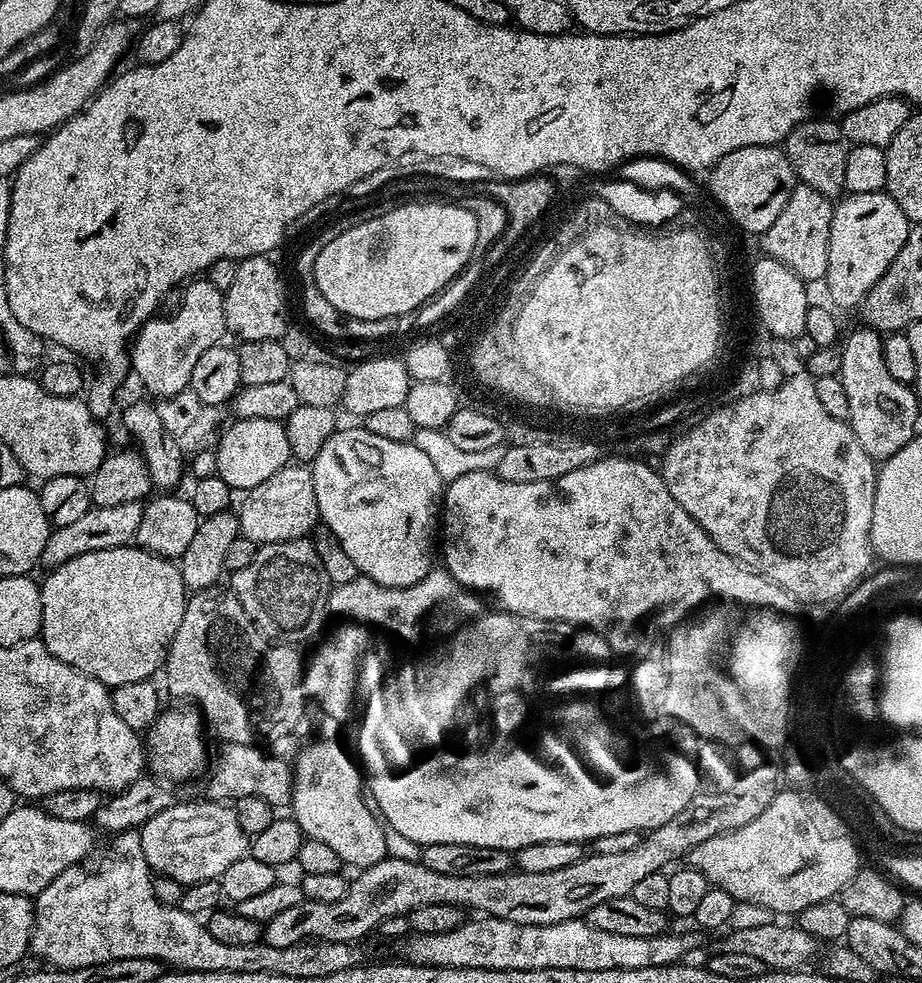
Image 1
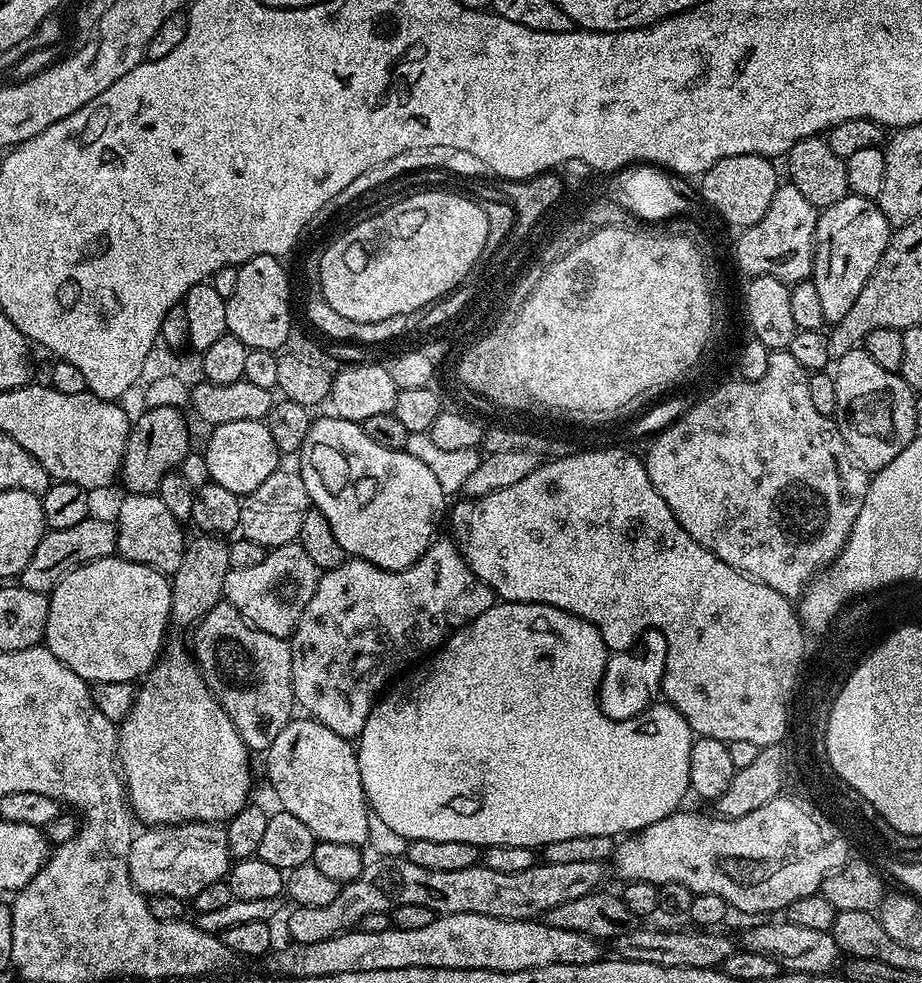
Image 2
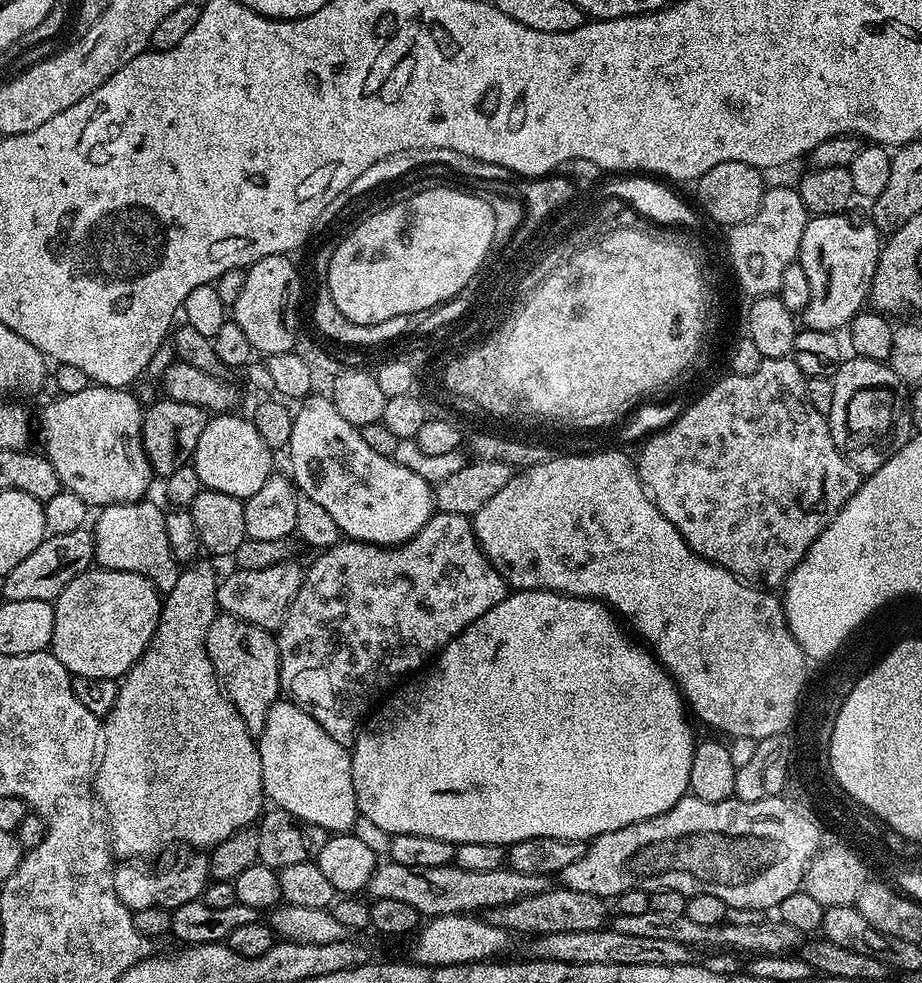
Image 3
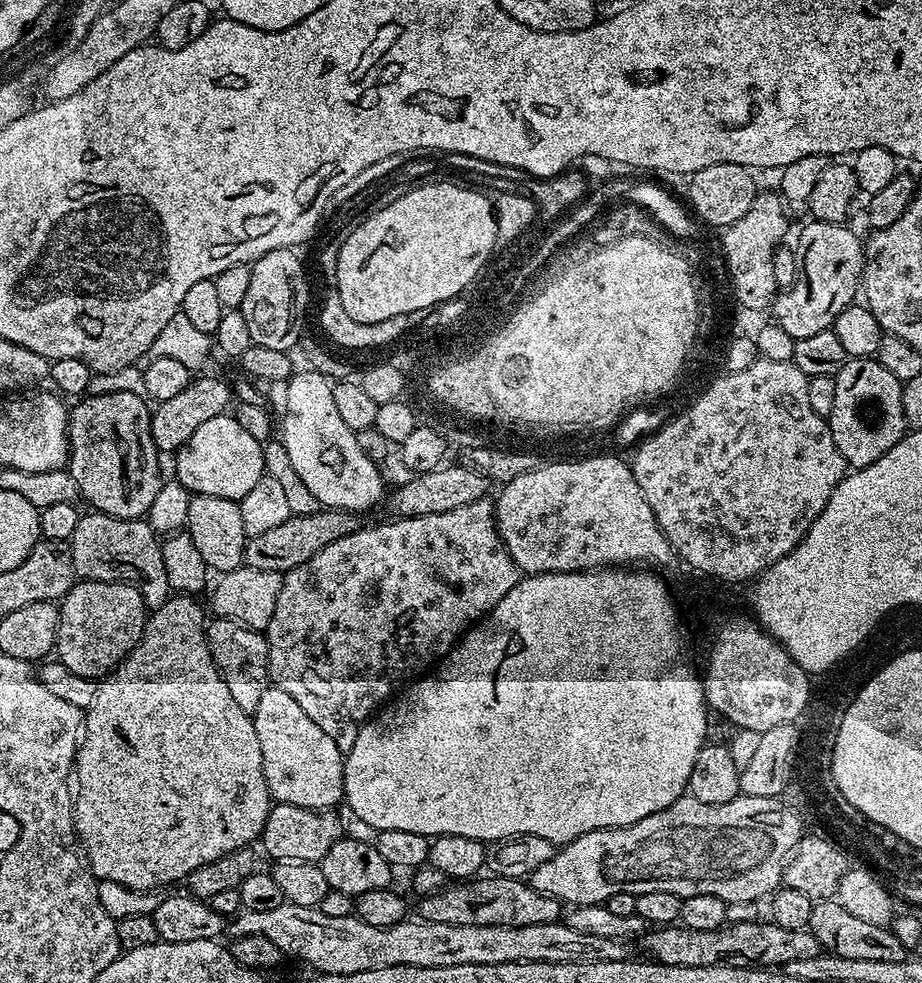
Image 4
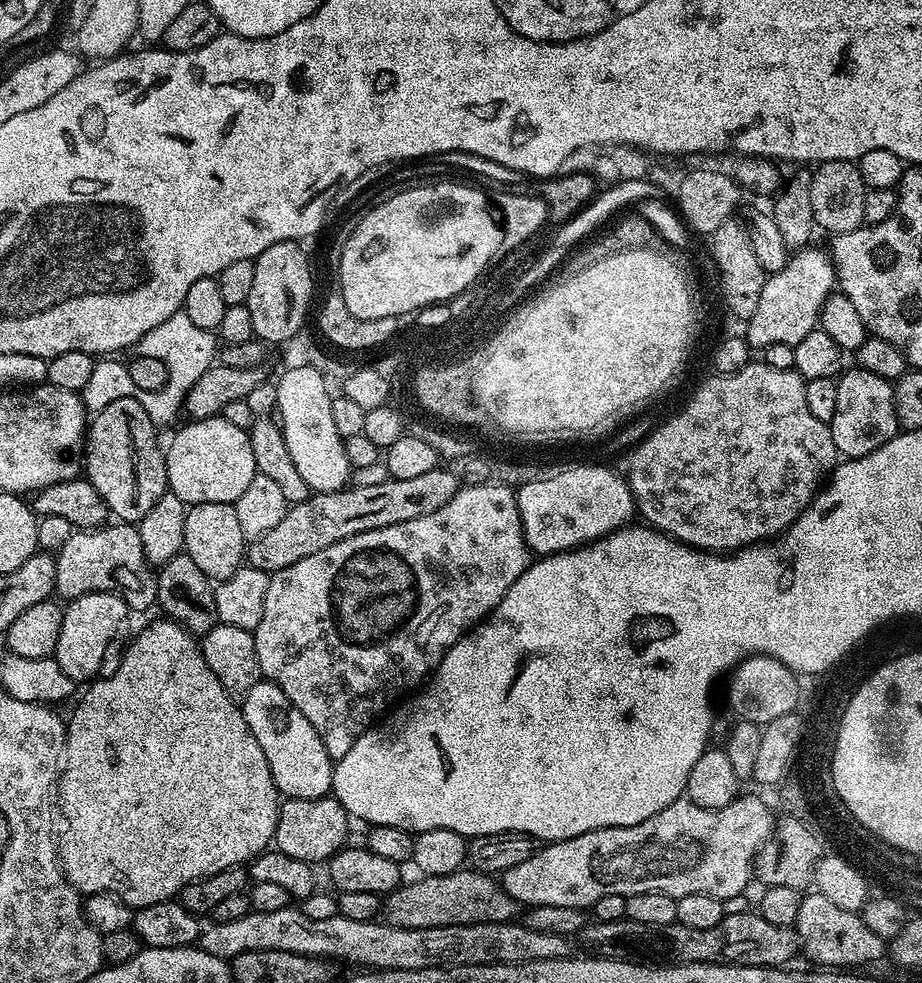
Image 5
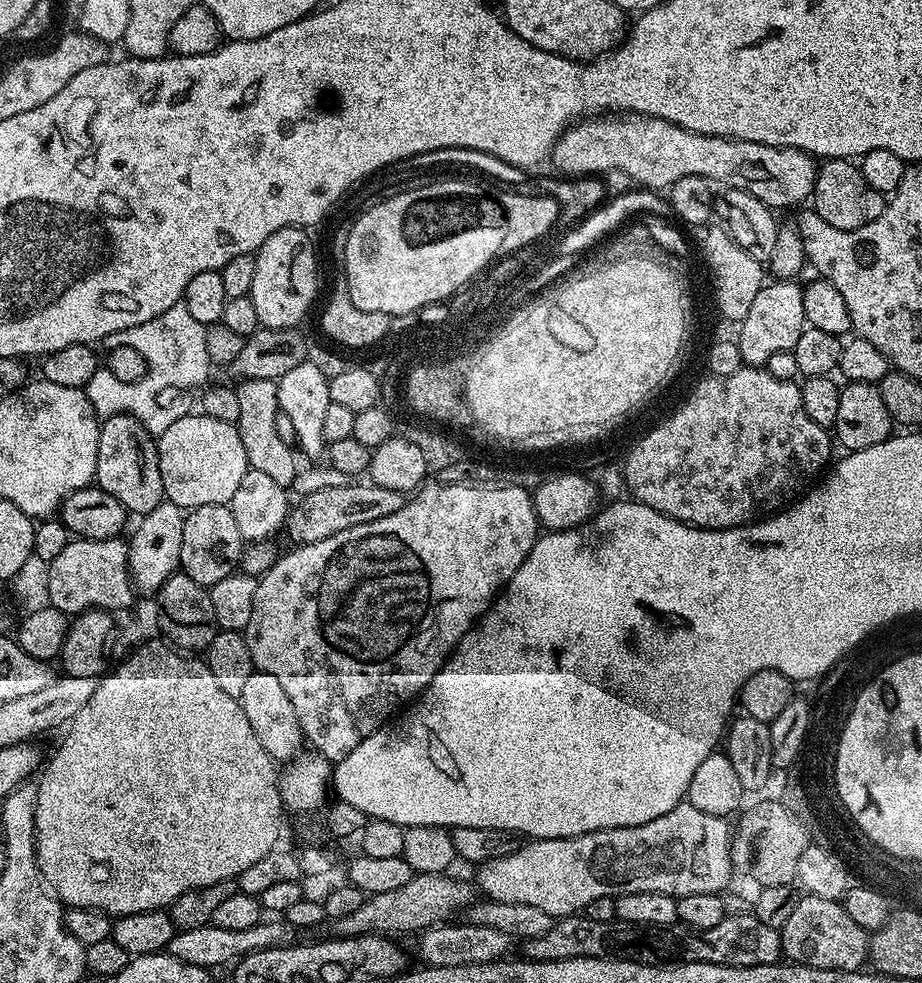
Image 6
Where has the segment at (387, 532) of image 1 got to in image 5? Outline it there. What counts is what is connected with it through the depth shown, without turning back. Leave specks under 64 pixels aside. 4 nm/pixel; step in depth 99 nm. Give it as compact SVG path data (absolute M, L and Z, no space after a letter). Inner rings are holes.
M300 366L297 369L284 368L276 385L276 412L281 432L286 438L286 450L290 450L290 458L294 458L294 466L298 474L302 474L306 486L312 492L337 492L339 488L347 488L354 471L352 464L346 458L344 437L338 434L334 426L334 417L330 406L333 393L328 392L329 381L318 370L310 366Z

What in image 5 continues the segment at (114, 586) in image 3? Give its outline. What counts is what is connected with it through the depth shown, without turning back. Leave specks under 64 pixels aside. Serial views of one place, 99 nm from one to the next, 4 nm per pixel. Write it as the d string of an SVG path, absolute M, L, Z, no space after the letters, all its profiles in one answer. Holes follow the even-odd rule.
M91 592L67 601L63 609L62 631L58 633L54 659L58 666L62 666L65 674L70 674L72 680L91 681L101 671L99 668L108 656L108 647L115 642L120 627L127 622L128 616L130 617L128 603L114 592Z

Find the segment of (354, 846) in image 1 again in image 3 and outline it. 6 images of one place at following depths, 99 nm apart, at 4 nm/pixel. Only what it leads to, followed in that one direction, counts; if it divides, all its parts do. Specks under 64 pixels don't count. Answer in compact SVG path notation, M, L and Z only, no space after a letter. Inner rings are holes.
M287 698L277 700L274 706L270 706L270 714L266 714L266 726L258 733L258 747L260 750L260 761L262 762L264 795L275 807L280 808L283 812L294 814L306 822L314 822L314 826L322 826L329 834L348 834L353 831L353 824L358 817L358 809L356 806L356 795L354 794L351 751L345 745L334 742L334 738L330 738L330 734L326 734L326 730L322 730L322 726L318 726L318 722L314 722L314 718L310 718L310 714L306 714L306 710L302 710L297 704L293 704Z

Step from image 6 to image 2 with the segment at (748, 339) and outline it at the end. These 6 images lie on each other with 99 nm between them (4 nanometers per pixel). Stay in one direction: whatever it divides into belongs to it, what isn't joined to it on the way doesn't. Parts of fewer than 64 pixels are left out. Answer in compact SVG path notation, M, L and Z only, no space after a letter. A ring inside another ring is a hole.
M847 195L842 202L823 209L816 223L816 249L811 279L818 286L818 295L822 301L822 312L829 325L837 324L854 302L862 294L862 286L874 274L888 241L892 239L894 228L888 223L886 214L882 214L876 200L867 200L864 196Z

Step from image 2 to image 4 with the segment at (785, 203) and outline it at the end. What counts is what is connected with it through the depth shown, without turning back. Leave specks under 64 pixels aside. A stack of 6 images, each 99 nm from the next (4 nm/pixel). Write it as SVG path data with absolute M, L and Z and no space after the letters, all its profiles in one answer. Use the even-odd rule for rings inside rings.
M757 191L754 202L746 214L742 214L739 223L735 223L728 232L723 244L727 245L728 260L733 269L733 279L740 300L751 308L771 309L772 301L778 295L778 285L774 278L774 254L785 243L784 235L788 232L789 213L786 211L779 191Z

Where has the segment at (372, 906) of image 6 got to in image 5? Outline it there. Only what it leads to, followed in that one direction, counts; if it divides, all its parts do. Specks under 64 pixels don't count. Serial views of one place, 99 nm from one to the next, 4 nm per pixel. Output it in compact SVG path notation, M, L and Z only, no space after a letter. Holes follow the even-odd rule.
M468 866L454 874L421 875L416 879L420 880L401 883L399 888L383 897L382 916L387 923L406 930L463 924L507 924L515 921L522 912L520 903L506 894L503 883L495 875L477 872Z

